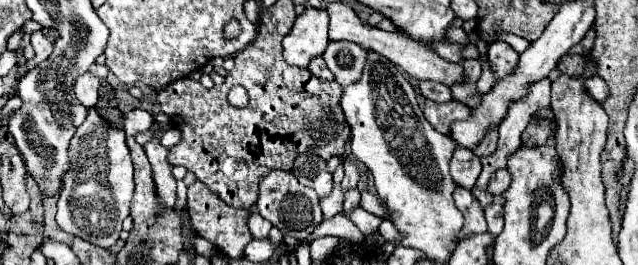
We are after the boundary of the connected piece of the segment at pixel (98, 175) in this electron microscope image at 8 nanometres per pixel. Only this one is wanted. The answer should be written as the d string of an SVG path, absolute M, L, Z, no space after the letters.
M89 108L85 122L71 138L69 160L69 170L63 176L63 192L59 194L57 204L57 224L73 236L109 248L119 240L121 222L129 216L129 206L135 190L133 162L125 132L113 128L97 112L97 108Z

